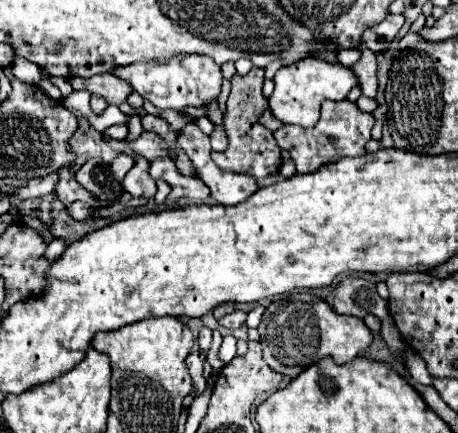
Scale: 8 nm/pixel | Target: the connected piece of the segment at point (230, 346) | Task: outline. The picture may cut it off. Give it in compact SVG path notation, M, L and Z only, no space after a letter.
M226 335L223 337L222 344L220 346L220 357L224 363L230 363L236 355L237 340L232 335Z

